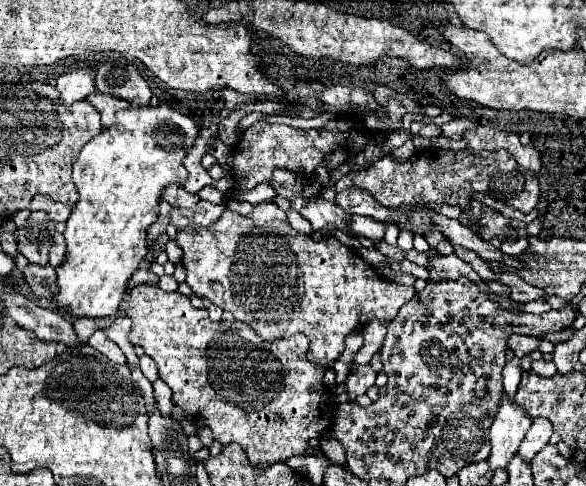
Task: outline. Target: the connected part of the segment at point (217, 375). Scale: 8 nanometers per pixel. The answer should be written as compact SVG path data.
M141 284L137 288L131 290L131 296L129 296L129 318L133 320L133 330L131 330L131 344L139 344L147 356L151 356L159 368L159 378L163 382L167 382L167 386L173 390L173 404L177 404L185 414L193 416L195 420L203 420L205 426L209 426L213 430L213 436L217 442L221 444L229 444L229 442L237 442L243 446L243 450L247 452L249 456L249 462L253 468L269 468L273 466L275 462L285 462L287 458L291 456L303 456L305 450L309 448L309 440L313 438L323 438L325 432L331 428L331 420L333 420L333 412L337 410L337 396L323 384L323 374L325 374L325 366L317 366L313 362L307 360L307 344L309 340L305 340L303 334L295 334L291 338L279 338L279 340L273 340L273 342L265 342L251 326L247 326L245 322L237 322L237 320L231 320L231 322L225 322L225 326L221 328L219 322L211 322L209 316L207 316L207 310L205 308L195 308L189 300L189 296L183 296L179 292L165 292L161 290L159 286L153 286L153 284Z

